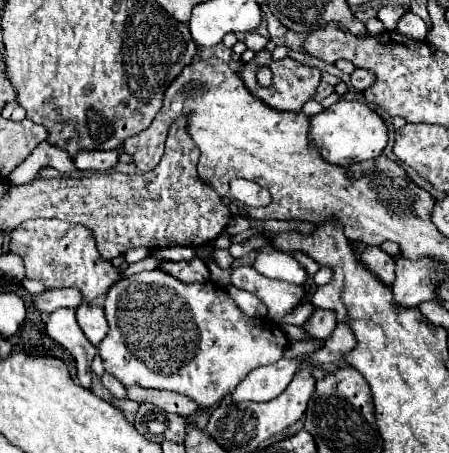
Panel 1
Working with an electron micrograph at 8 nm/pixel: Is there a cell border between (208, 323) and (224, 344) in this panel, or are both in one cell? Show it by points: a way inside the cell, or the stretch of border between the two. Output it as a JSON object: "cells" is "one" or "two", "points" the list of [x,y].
{"cells":"one","points":[[219,333]]}

